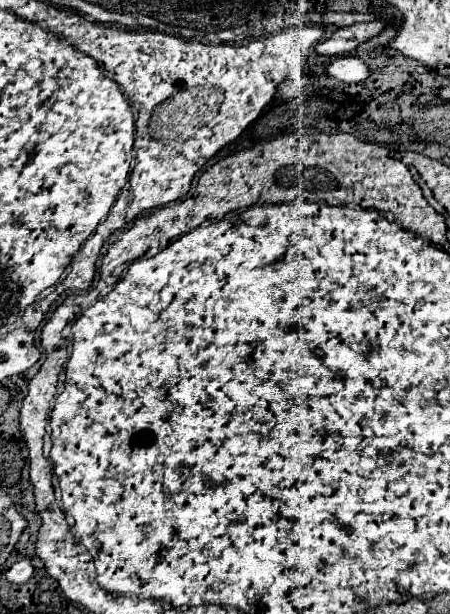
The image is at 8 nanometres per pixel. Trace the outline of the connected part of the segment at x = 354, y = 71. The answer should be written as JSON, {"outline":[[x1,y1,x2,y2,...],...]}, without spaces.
{"outline":[[343,56,343,58,337,58,333,64,329,64,325,74,343,84,359,84,371,72,369,72,367,64,363,60,359,60,357,56]]}

